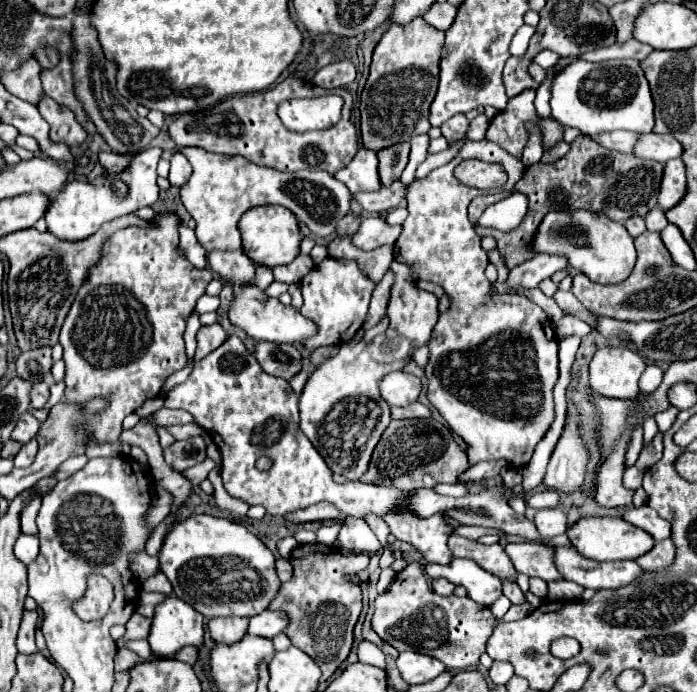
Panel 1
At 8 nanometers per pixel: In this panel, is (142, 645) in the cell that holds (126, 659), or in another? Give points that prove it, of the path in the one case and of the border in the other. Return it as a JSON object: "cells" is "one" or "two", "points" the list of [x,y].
{"cells":"two","points":[[124,647],[134,651],[134,653],[137,653],[138,655],[140,655],[140,657],[143,657],[147,660]]}

